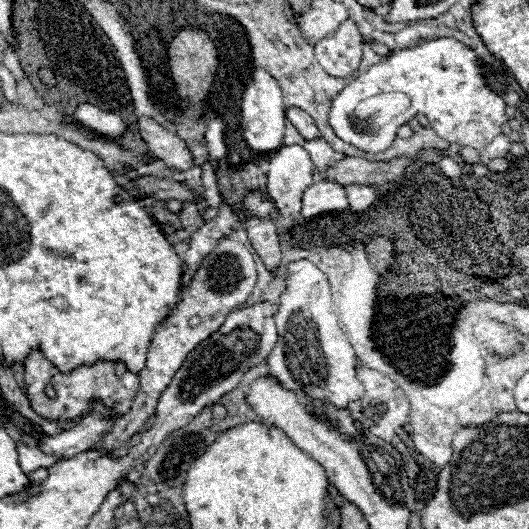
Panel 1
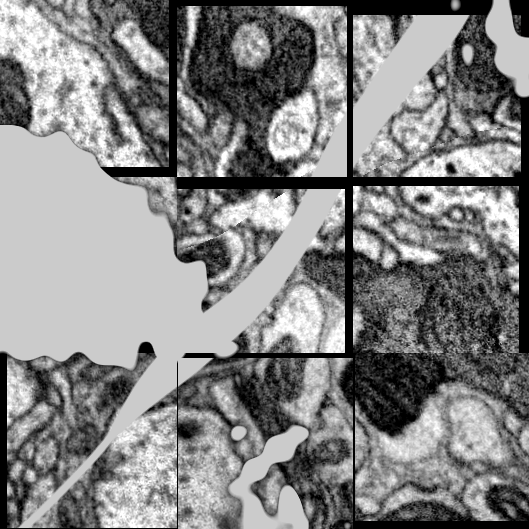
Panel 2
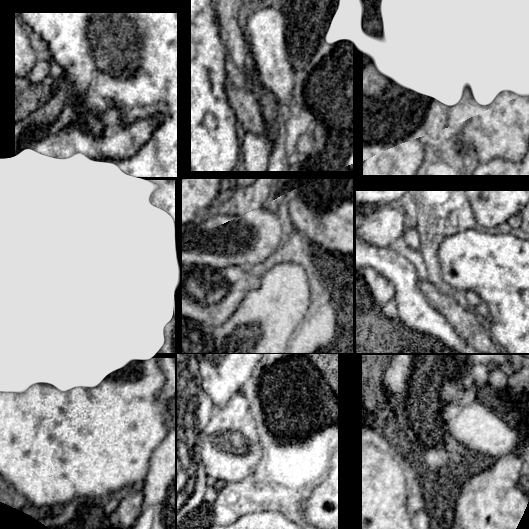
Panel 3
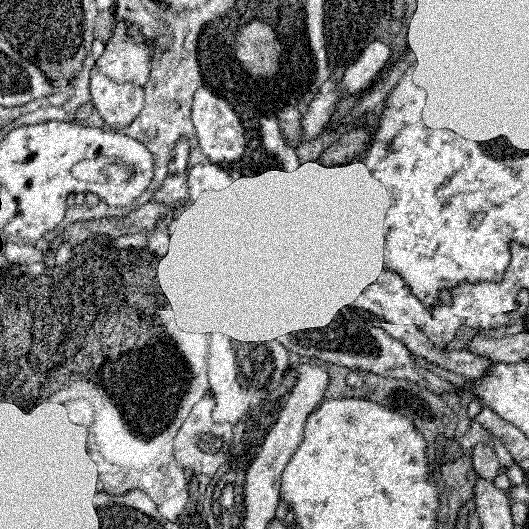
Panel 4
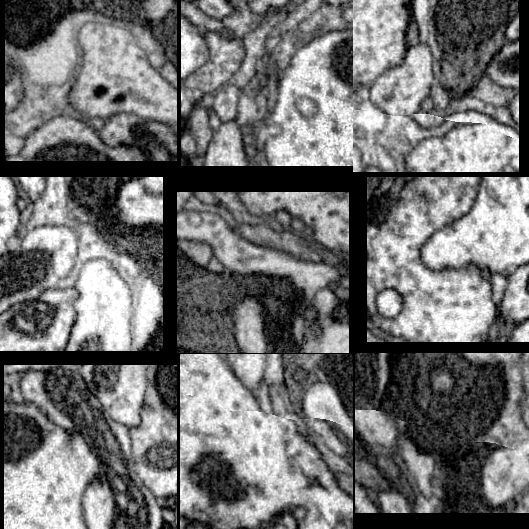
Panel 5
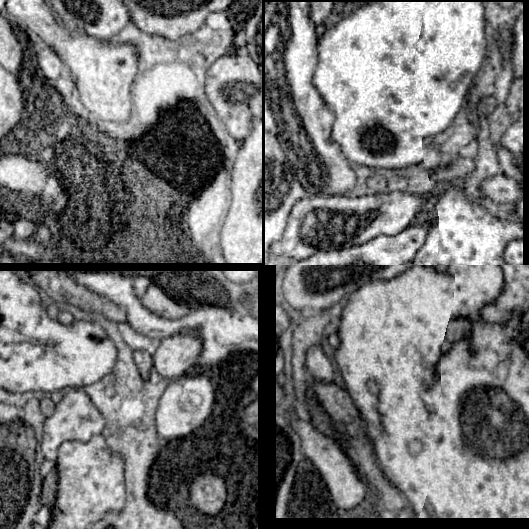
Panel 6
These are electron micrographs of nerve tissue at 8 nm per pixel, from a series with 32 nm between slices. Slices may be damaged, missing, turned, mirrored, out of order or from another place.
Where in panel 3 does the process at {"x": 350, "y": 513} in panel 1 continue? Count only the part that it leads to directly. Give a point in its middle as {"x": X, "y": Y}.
{"x": 129, "y": 510}

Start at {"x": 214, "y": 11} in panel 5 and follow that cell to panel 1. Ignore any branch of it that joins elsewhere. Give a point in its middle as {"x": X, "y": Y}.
{"x": 228, "y": 277}

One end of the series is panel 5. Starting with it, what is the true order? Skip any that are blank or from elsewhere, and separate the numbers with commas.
5, 3, 6, 2, 4, 1

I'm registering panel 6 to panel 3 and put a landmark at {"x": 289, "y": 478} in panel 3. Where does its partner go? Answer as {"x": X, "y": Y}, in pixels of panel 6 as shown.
{"x": 168, "y": 76}

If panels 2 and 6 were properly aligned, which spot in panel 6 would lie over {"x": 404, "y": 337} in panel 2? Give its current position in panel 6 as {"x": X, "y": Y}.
{"x": 143, "y": 200}

